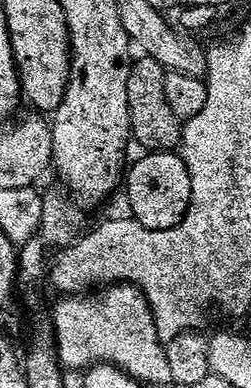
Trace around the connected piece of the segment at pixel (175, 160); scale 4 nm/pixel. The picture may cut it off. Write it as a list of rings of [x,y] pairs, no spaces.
[[[148,151],[140,157],[136,162],[129,164],[126,169],[126,185],[128,181],[128,205],[131,216],[138,222],[142,223],[142,227],[150,227],[151,229],[169,229],[182,220],[184,212],[188,210],[190,203],[190,175],[188,168],[179,152],[176,151]]]

